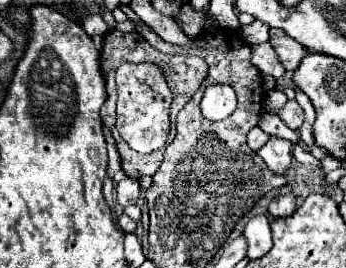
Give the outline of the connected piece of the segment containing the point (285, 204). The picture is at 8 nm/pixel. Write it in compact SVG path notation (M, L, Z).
M280 195L270 201L268 213L272 217L290 217L296 211L296 197L294 195Z

